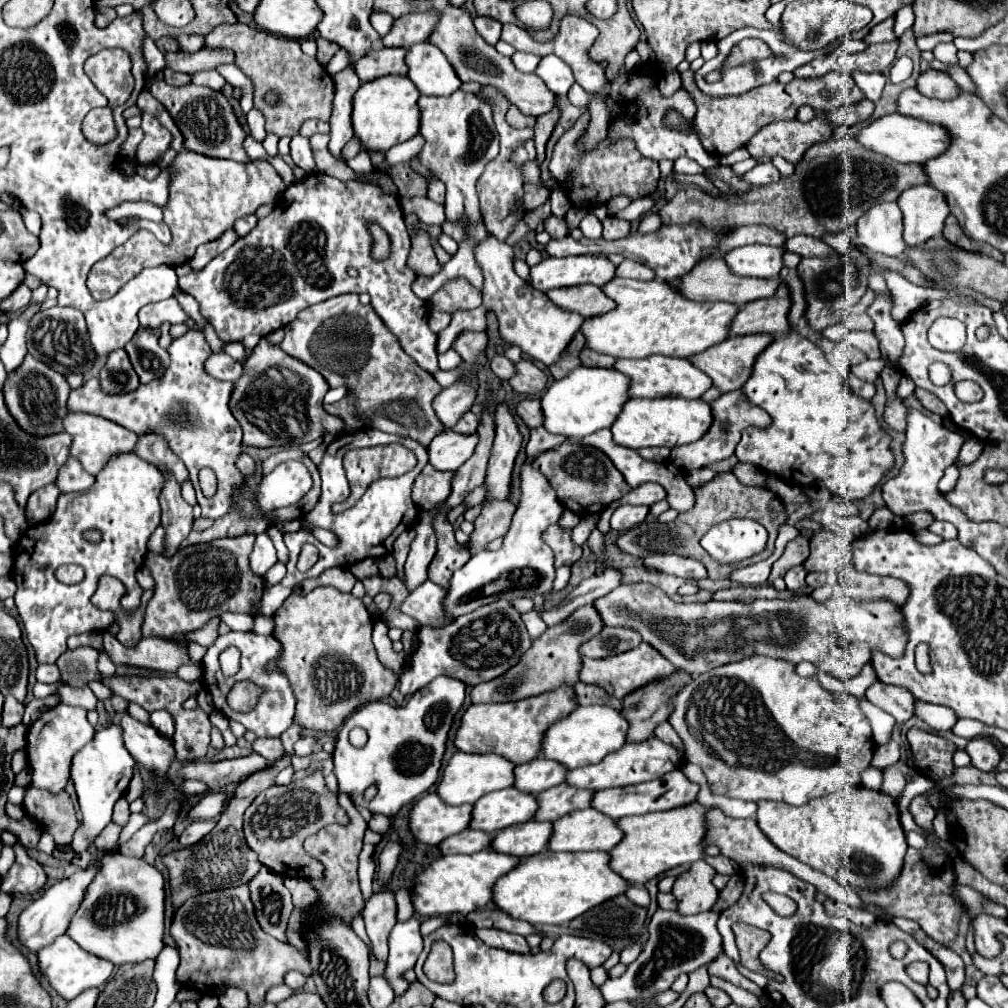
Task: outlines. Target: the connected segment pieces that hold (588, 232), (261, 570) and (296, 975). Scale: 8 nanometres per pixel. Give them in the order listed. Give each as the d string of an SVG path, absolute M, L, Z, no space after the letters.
M587 213L587 217L581 221L579 229L585 233L587 239L599 239L601 237L601 221L597 217L593 217L591 213Z
M267 533L257 535L255 547L253 547L251 555L249 555L251 571L253 571L255 575L265 575L267 569L269 569L271 565L275 565L275 563L277 563L277 551L275 551L271 539L267 537Z
M289 971L289 973L285 975L285 985L297 991L297 989L301 989L301 987L305 985L305 977L303 977L299 971Z

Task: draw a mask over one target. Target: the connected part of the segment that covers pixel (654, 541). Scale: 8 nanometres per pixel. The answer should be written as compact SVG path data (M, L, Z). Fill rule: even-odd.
M721 473L717 479L709 481L707 485L695 489L695 497L697 497L697 503L691 511L687 513L681 513L673 523L659 523L659 521L653 521L651 523L641 523L625 533L619 533L615 545L629 553L629 555L635 555L635 557L649 557L651 553L657 555L657 553L679 553L683 557L693 557L697 561L701 561L705 567L707 567L707 573L709 573L709 579L725 579L729 575L729 571L733 571L735 567L739 565L721 565L719 561L713 561L709 557L709 553L705 549L701 549L699 541L701 537L717 523L725 521L725 519L731 519L731 517L747 517L747 519L753 519L757 523L761 523L767 533L769 533L769 541L767 541L767 553L773 553L773 543L777 539L777 529L785 523L787 519L787 513L785 513L785 505L783 501L769 489L757 489L757 487L745 487L741 485L741 481L737 481L737 477L733 473Z

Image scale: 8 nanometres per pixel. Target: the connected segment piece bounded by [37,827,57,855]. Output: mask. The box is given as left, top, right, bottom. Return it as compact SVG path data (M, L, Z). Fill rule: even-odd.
M45 827L45 829L43 829L43 833L41 833L41 841L39 841L37 849L39 849L39 851L43 851L43 853L47 853L47 855L51 855L51 853L57 849L57 845L53 843L53 837L51 837L51 833L47 831L47 827Z

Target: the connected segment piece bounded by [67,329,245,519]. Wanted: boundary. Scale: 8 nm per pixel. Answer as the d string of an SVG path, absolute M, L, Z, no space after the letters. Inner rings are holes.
M189 329L189 333L177 337L171 347L171 365L165 371L163 377L139 385L137 391L125 393L125 395L107 395L99 387L99 379L91 377L87 379L79 389L73 389L69 393L67 411L69 413L93 413L99 417L105 417L133 433L147 433L155 431L165 435L169 441L169 447L173 453L185 463L189 477L193 479L195 491L197 491L197 503L203 509L203 517L219 519L225 513L229 513L231 507L235 507L235 495L243 493L245 481L243 475L235 467L235 459L241 453L241 427L235 421L235 417L229 411L229 397L233 383L219 381L205 373L203 361L211 355L211 347L207 345L203 333L199 329ZM195 465L197 473L203 467L211 467L217 475L219 487L215 497L205 499L197 477L195 477Z

